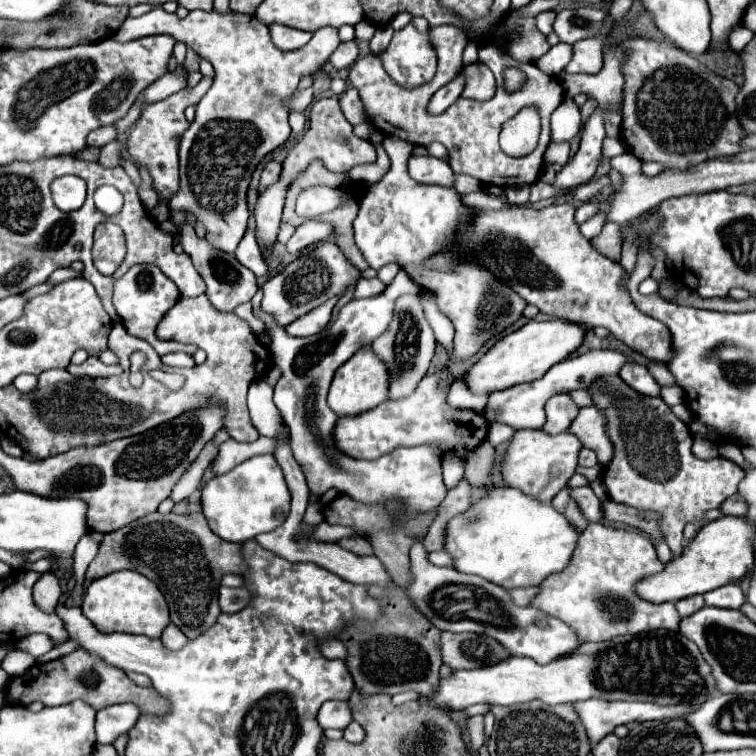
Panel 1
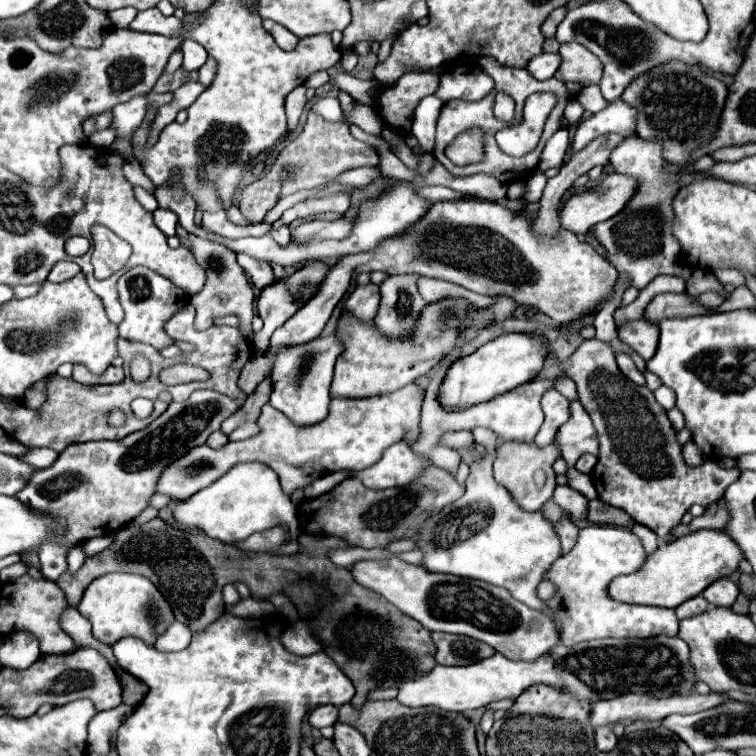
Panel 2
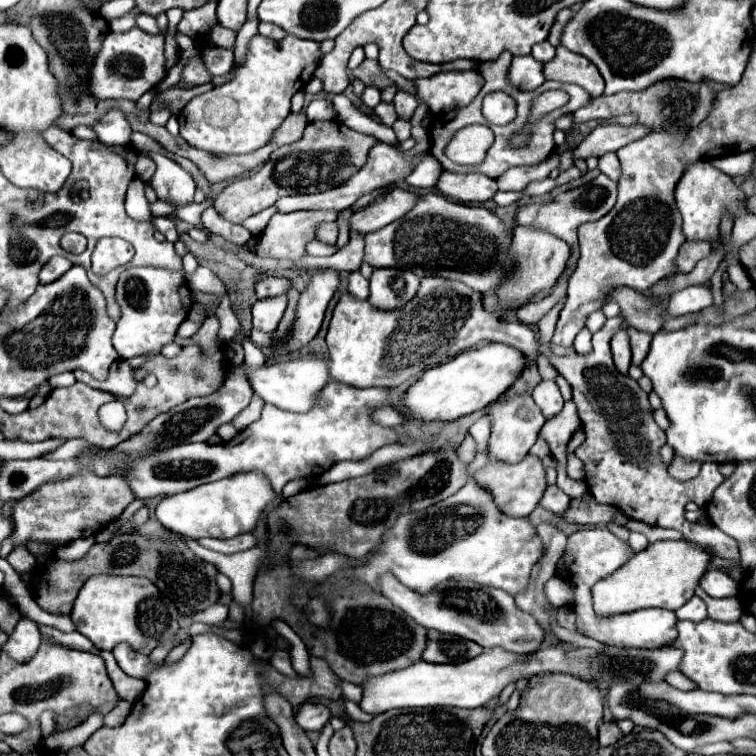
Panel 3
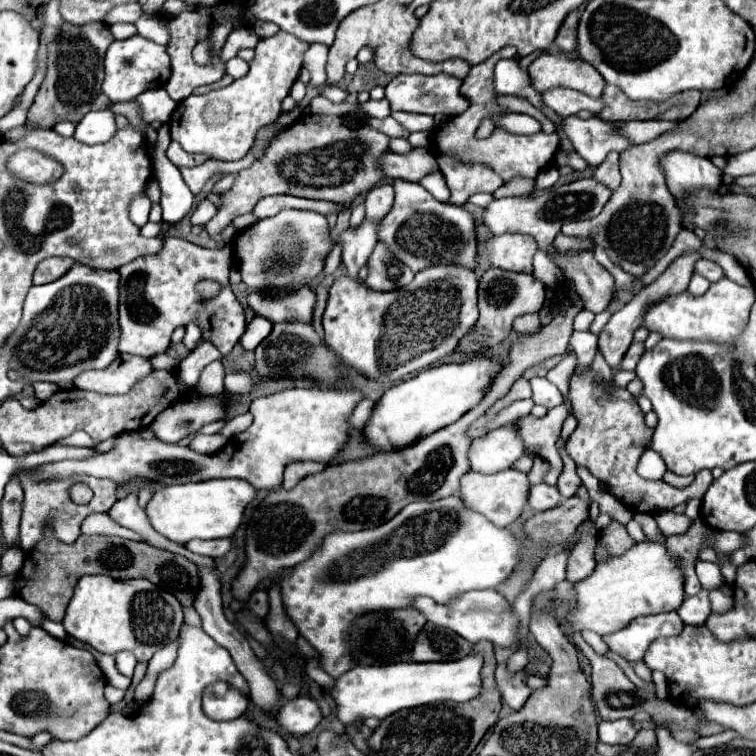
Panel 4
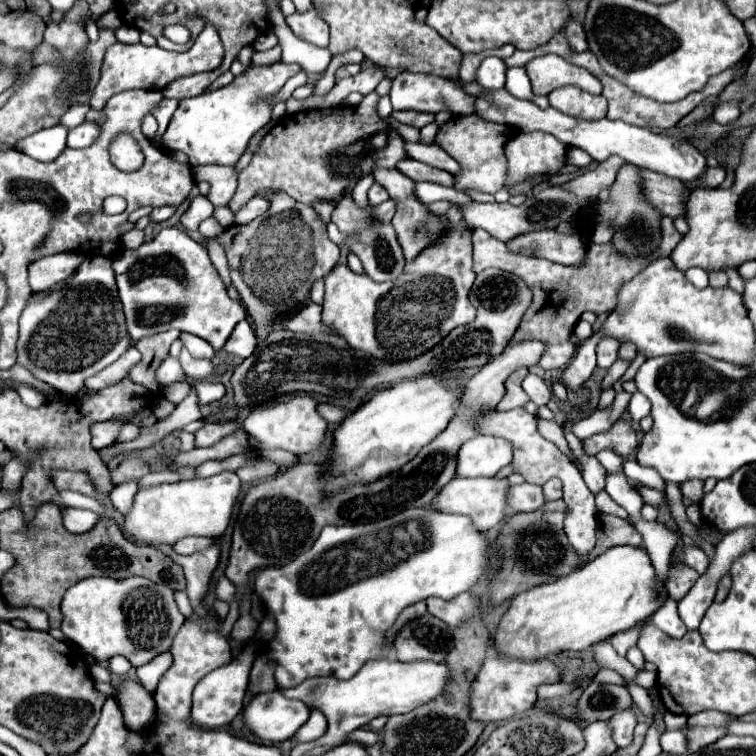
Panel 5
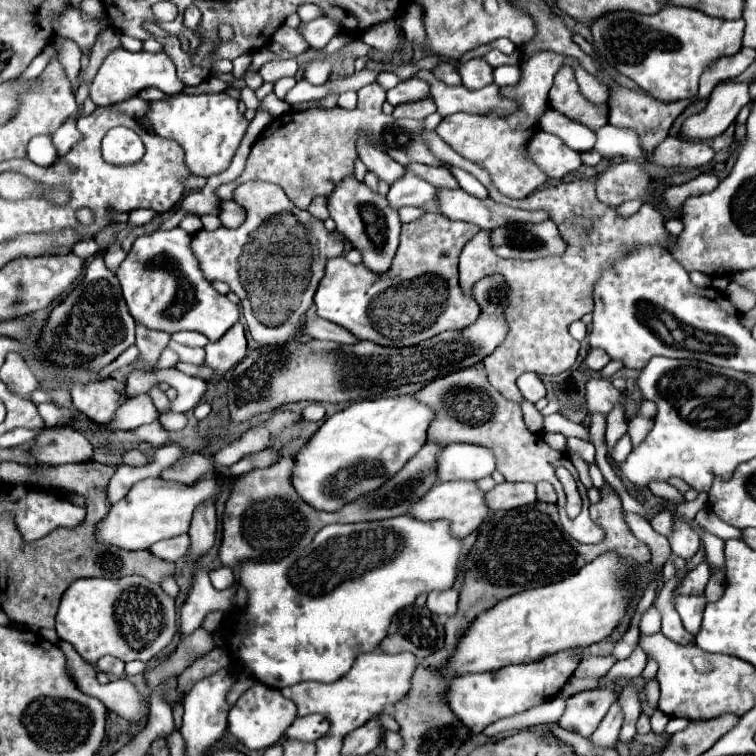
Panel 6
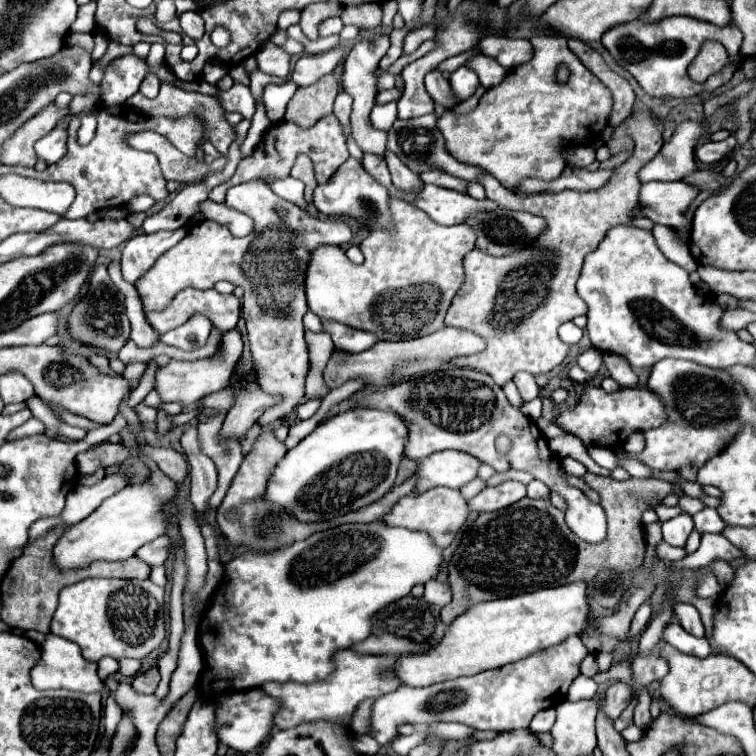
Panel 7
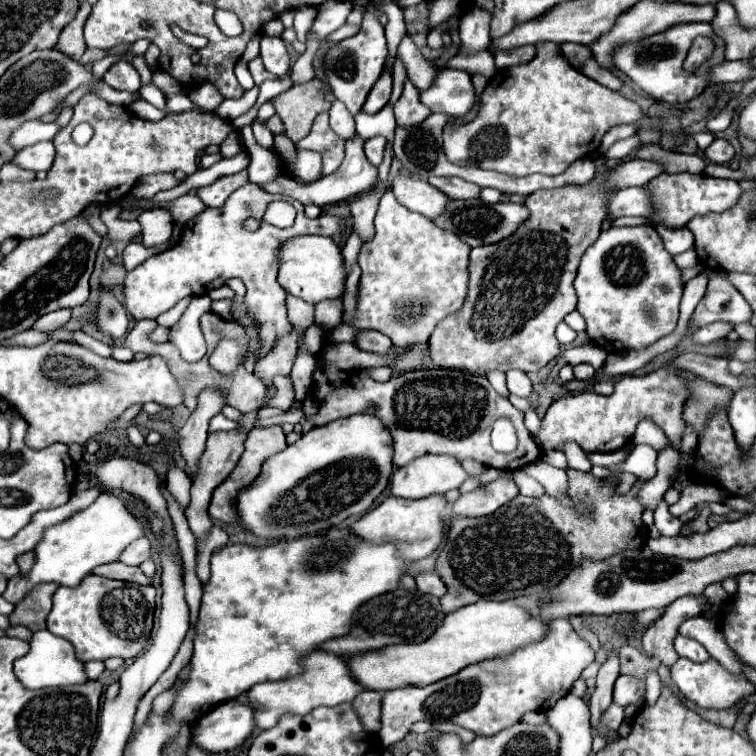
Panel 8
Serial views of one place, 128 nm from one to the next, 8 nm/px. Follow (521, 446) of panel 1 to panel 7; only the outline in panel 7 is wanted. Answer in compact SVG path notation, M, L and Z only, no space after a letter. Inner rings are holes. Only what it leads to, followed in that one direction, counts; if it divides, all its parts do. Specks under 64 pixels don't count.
M430 488L422 494L410 494L408 498L402 498L394 510L390 510L384 516L384 522L392 524L392 526L404 526L410 530L428 530L428 534L432 534L432 538L436 538L438 546L450 546L456 532L466 524L470 516L466 498L460 494L460 490L452 490L452 488Z

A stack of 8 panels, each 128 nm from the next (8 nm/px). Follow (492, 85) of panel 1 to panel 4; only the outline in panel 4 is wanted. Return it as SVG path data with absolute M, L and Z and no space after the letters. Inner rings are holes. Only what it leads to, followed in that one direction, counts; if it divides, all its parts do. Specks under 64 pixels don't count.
M400 74L386 86L386 100L390 102L392 110L404 110L404 112L418 112L418 114L444 114L444 116L458 116L464 110L468 110L470 102L460 92L462 80L450 74L434 74L434 76L422 76L422 74Z

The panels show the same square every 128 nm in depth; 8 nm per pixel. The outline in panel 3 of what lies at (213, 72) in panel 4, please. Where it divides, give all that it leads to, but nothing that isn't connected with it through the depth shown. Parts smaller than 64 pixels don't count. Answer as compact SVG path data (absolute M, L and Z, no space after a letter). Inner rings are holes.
M196 56L196 58L192 58L192 60L184 66L184 70L182 70L182 80L184 80L186 84L206 84L206 82L212 80L212 76L208 74L206 66L202 64L202 58Z

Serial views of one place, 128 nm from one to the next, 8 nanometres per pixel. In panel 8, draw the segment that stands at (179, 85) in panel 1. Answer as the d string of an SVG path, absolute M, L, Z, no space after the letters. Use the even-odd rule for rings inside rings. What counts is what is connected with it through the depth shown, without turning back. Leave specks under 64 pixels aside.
M48 140L48 142L38 142L34 146L28 146L20 152L16 152L14 162L18 166L24 166L28 170L38 172L38 170L50 170L54 156L56 156L56 148L54 148L52 140Z

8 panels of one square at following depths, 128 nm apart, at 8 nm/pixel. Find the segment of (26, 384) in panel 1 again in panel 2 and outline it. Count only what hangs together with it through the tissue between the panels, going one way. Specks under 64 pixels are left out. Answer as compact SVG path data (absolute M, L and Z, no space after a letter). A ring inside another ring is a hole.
M28 388L26 392L24 392L24 402L28 404L28 406L32 406L32 408L38 408L40 404L44 404L44 392L40 392L40 390L36 390L36 388Z

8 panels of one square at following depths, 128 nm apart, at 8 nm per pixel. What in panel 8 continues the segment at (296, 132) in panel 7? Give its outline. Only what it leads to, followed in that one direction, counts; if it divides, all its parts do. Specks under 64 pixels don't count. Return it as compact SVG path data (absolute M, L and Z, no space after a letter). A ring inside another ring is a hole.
M318 114L310 134L296 142L300 150L314 150L322 154L322 176L332 174L344 160L344 140L330 128L328 114ZM242 170L238 174L232 174L232 176L224 176L224 178L218 178L214 184L206 186L206 188L198 188L198 196L200 200L206 204L206 206L212 206L212 208L220 208L226 198L240 186L244 186L248 182L248 170Z

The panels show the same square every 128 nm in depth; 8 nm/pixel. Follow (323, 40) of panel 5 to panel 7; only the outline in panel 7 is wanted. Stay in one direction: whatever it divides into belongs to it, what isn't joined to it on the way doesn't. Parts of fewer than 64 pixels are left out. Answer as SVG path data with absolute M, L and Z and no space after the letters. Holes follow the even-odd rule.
M326 18L320 26L318 26L318 34L320 36L332 36L332 34L340 34L340 30L342 30L342 20L340 18Z

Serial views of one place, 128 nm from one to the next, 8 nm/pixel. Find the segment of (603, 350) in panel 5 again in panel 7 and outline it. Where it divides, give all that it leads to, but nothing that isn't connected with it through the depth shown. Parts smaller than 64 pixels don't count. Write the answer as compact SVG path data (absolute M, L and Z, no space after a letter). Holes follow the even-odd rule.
M590 348L578 356L578 364L586 372L598 372L602 366L602 352L596 352Z

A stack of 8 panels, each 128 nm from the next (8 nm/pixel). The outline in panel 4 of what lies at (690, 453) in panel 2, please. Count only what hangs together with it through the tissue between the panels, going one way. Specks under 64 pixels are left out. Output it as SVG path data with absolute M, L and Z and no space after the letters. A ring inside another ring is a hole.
M666 472L664 474L664 482L668 482L670 486L688 486L690 482L694 480L694 476L690 474L690 476L678 476L678 474L670 474L670 472Z

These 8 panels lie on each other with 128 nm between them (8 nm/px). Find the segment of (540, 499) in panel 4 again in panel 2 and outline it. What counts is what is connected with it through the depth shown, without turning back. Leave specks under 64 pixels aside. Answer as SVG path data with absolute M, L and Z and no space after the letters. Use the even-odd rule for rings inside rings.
M558 486L554 490L552 500L556 504L560 504L564 510L568 510L572 514L572 518L576 518L576 520L586 518L586 514L588 514L588 498L570 486Z

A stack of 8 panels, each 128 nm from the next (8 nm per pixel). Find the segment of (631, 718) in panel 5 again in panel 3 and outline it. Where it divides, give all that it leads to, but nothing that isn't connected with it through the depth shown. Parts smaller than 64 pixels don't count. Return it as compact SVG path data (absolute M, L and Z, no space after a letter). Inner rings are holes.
M602 722L600 724L600 728L598 728L600 746L610 746L620 738L622 738L622 734L620 734L620 728L616 726L616 722Z

